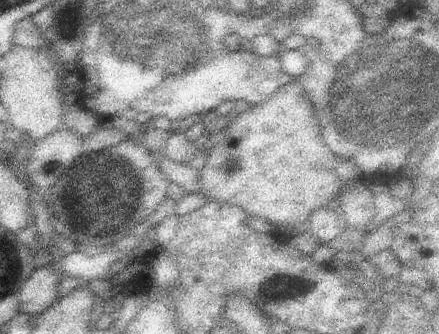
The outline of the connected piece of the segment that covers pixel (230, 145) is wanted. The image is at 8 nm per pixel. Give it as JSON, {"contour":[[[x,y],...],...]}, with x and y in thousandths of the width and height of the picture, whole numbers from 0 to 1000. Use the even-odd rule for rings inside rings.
{"contour":[[[654,249],[608,302],[567,320],[549,338],[522,380],[513,386],[513,410],[469,455],[458,455],[446,488],[451,503],[451,572],[467,587],[472,605],[519,608],[540,614],[558,632],[558,644],[576,644],[590,656],[608,656],[613,674],[631,674],[651,686],[690,677],[699,668],[713,626],[740,620],[763,602],[779,542],[763,524],[768,470],[731,428],[727,386],[713,350],[713,326],[704,314],[699,284],[690,284],[681,249]]]}

